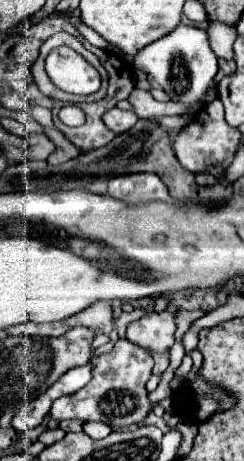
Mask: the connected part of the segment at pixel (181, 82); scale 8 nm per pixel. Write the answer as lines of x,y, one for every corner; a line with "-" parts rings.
181,23
175,31
171,31
171,35
165,35
143,47
133,57
133,67
151,75
161,85
161,89
175,101
195,103
201,101
205,91
213,85
213,77
217,73
217,55
209,47
207,31

